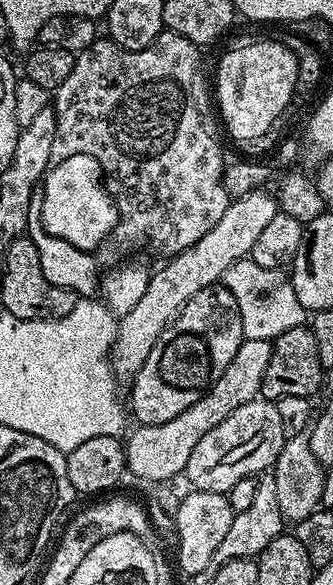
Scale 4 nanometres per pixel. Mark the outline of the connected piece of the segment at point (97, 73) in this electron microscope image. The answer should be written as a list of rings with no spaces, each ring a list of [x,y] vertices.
[[[165,31],[153,42],[147,49],[139,49],[138,51],[128,51],[123,49],[118,43],[114,43],[108,37],[98,37],[87,49],[76,52],[71,74],[67,76],[67,81],[63,81],[63,85],[59,85],[55,92],[55,110],[57,117],[63,117],[65,121],[65,101],[69,103],[67,107],[67,121],[85,121],[85,127],[97,127],[95,121],[101,117],[107,123],[113,121],[111,133],[117,131],[119,133],[119,141],[125,143],[125,147],[129,147],[129,165],[135,165],[135,181],[139,181],[139,205],[137,205],[137,219],[145,225],[145,233],[149,235],[149,240],[143,242],[137,237],[133,237],[137,241],[137,248],[148,248],[148,250],[158,251],[164,257],[172,257],[179,254],[183,249],[187,249],[191,245],[195,245],[195,241],[199,241],[199,237],[203,237],[203,233],[211,233],[211,229],[215,229],[215,225],[219,225],[219,217],[223,217],[223,213],[227,213],[231,202],[231,196],[225,188],[225,168],[227,166],[227,158],[225,159],[225,151],[221,148],[221,143],[217,138],[222,138],[223,131],[219,126],[219,116],[215,110],[215,95],[211,90],[211,79],[205,76],[205,63],[201,60],[203,55],[202,48],[197,44],[187,41],[187,37],[179,37],[174,31]]]

